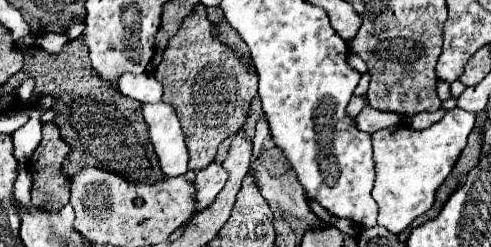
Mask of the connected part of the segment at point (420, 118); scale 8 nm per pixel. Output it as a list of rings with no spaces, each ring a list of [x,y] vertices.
[[[438,109],[436,113],[418,113],[408,123],[412,129],[424,129],[424,127],[430,127],[432,123],[440,121],[444,115],[446,115],[446,109]]]

